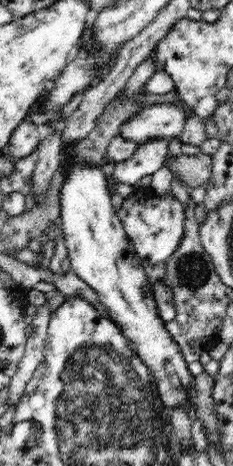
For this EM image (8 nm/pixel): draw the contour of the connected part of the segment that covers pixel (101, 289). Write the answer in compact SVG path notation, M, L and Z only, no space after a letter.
M71 141L61 145L65 159L59 163L65 182L59 189L58 221L68 249L70 266L89 287L96 290L99 301L107 306L112 319L129 340L132 351L150 369L165 407L184 407L188 389L194 387L194 377L189 373L179 346L165 330L164 321L156 314L152 287L113 207L110 177L101 170L101 165L93 165L74 155L74 147L78 143Z

